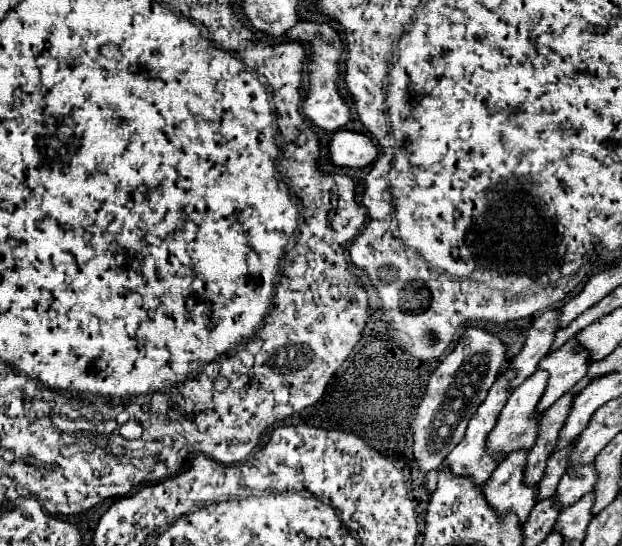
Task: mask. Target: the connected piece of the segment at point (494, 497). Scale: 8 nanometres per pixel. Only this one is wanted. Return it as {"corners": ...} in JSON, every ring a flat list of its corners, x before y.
{"corners":[[516,450,492,472,486,488,488,504,498,512,516,512,520,518,528,518,538,498,538,484,528,486,524,482,526,458,530,450]]}

